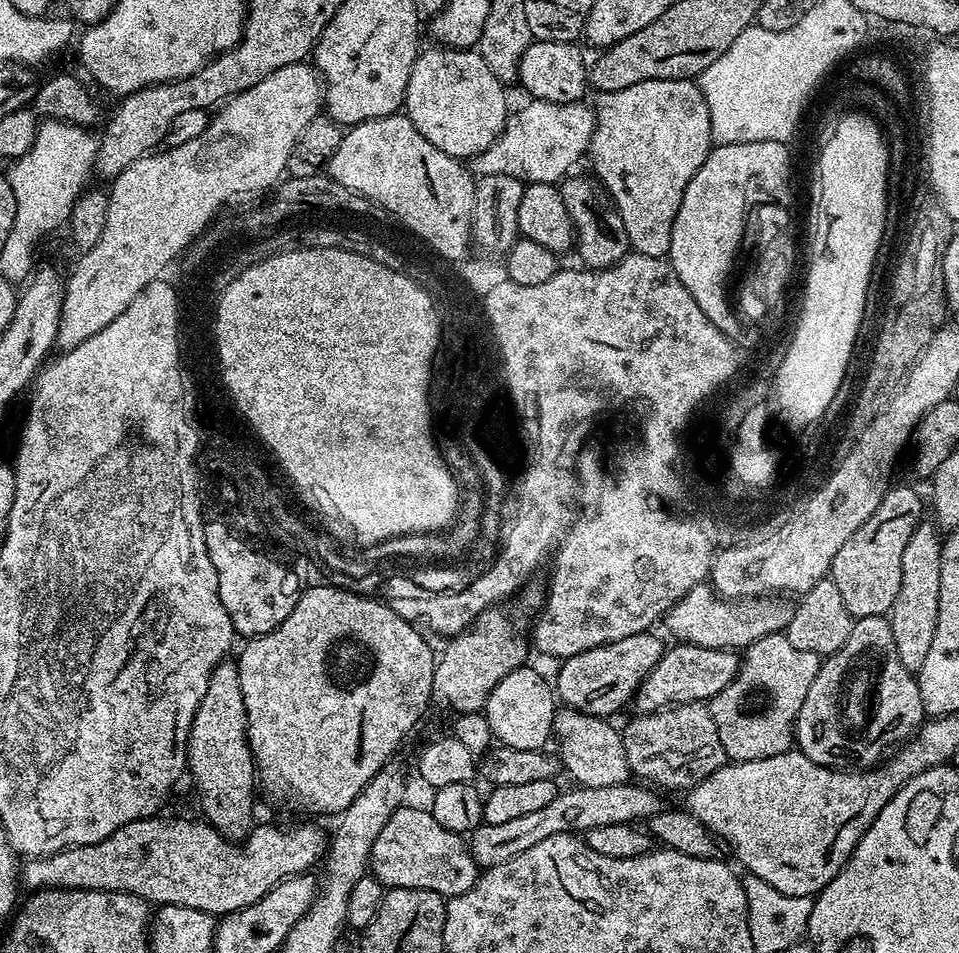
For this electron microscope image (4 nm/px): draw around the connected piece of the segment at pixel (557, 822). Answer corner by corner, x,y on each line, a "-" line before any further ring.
635,783
590,786
589,788
572,786
569,792
557,791
554,802
549,802
547,806
533,810
530,814
522,814
519,818
513,818
511,822
479,824
467,837
468,851
472,853
474,862
481,869
493,868
502,862
510,862
510,858
522,854
522,850
530,850
530,846
535,846
554,834
563,832
583,834
594,830
594,826
646,822
649,817
664,811
666,801
660,797
663,795
659,791

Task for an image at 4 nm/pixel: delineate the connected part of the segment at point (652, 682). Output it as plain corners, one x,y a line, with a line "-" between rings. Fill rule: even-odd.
697,644
671,645
673,648
661,651
658,662
650,674
640,684
634,697
635,711
657,712
674,704
690,702
711,702
715,696
736,677
741,657
735,651
726,648
707,648

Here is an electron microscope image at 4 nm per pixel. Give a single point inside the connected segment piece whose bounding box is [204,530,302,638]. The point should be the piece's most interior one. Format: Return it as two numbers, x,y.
258,597

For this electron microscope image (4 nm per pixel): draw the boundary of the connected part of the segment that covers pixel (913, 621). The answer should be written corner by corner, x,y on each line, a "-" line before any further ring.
922,522
910,534
906,550
902,550
902,586
898,586
898,598
886,613
890,630
894,630
894,646
902,666
913,674
919,673
934,643
934,626
938,626
938,590
942,570
942,536
935,523

